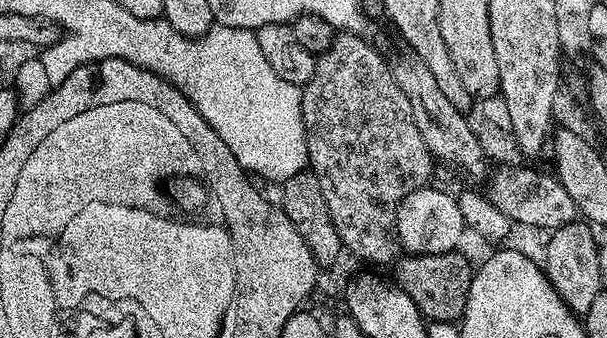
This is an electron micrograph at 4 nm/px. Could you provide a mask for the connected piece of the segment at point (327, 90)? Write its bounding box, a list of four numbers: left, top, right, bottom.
[301,32,433,266]

